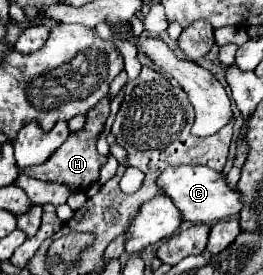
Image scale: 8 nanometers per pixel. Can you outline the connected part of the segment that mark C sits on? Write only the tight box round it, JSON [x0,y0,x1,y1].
[158,166,242,224]

